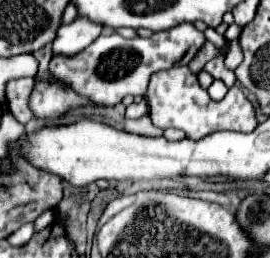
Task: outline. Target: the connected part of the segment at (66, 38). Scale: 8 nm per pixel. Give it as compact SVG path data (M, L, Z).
M77 17L71 25L63 25L57 31L57 37L53 41L53 55L63 55L63 57L73 57L81 53L87 45L91 45L99 35L103 27L85 19Z

